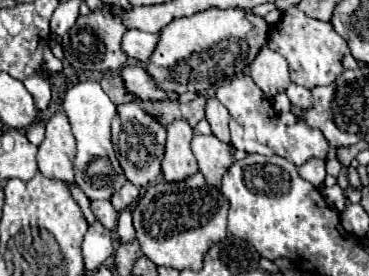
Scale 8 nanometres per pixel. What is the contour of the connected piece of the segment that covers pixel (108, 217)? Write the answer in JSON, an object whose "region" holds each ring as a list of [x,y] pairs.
{"region":[[[92,201],[92,211],[96,215],[96,219],[108,227],[108,229],[114,229],[116,227],[116,221],[118,221],[118,211],[112,207],[110,201]]]}

